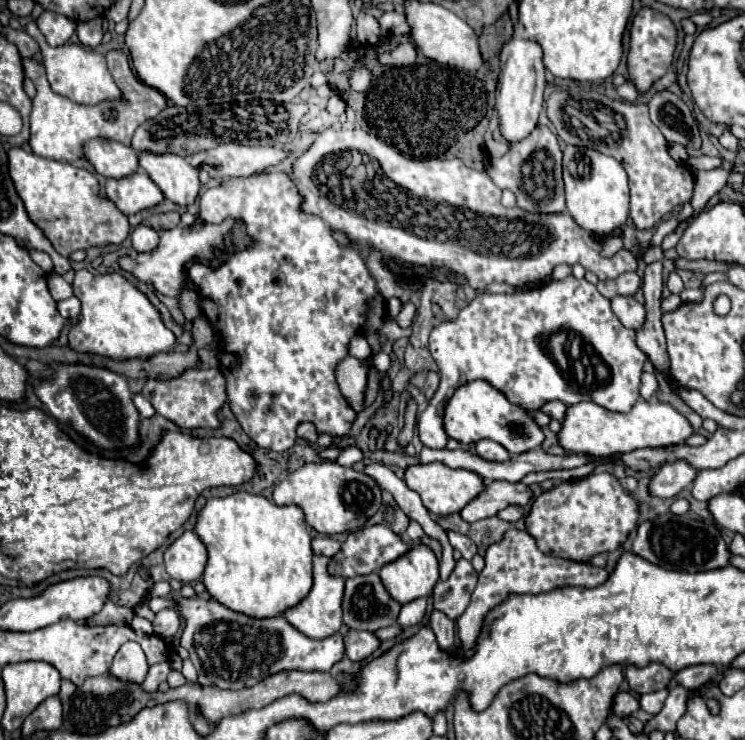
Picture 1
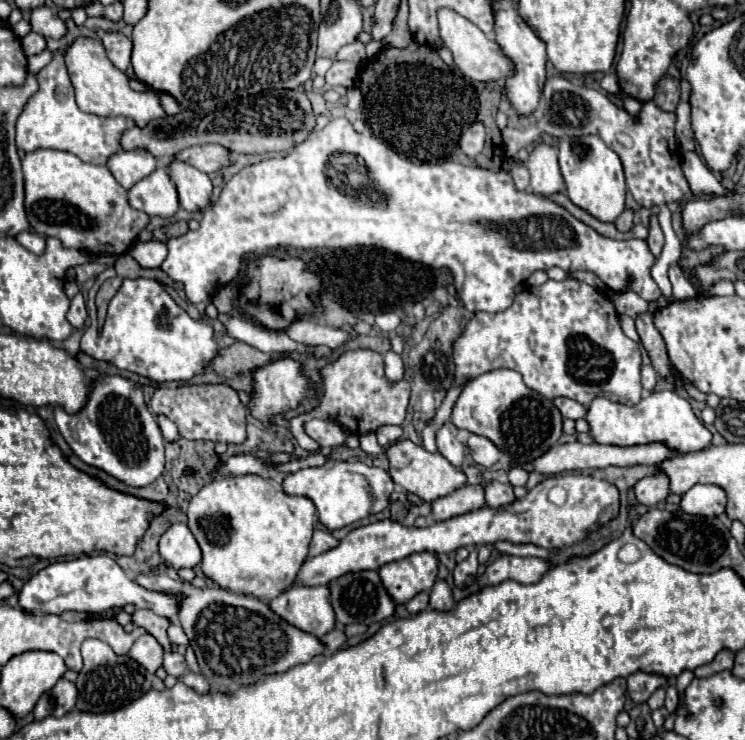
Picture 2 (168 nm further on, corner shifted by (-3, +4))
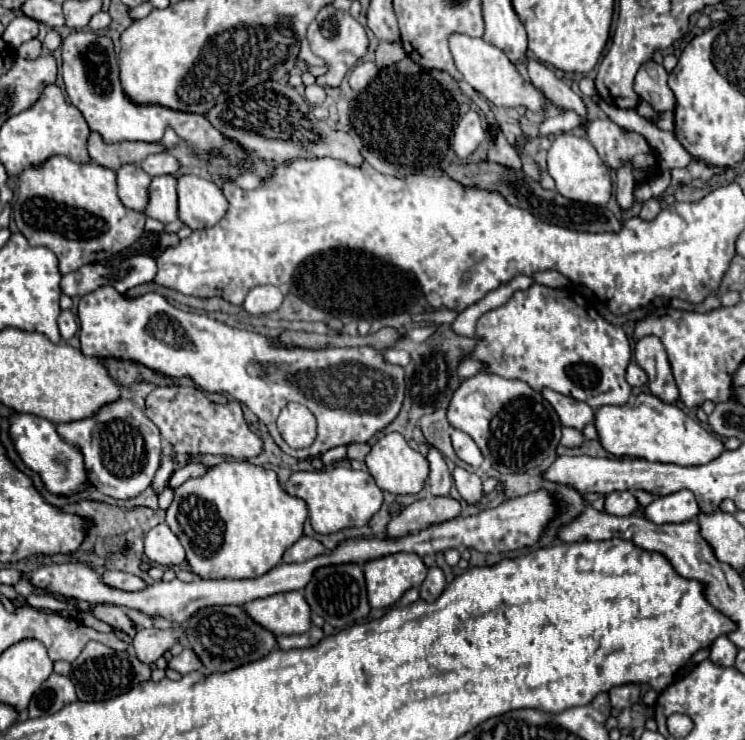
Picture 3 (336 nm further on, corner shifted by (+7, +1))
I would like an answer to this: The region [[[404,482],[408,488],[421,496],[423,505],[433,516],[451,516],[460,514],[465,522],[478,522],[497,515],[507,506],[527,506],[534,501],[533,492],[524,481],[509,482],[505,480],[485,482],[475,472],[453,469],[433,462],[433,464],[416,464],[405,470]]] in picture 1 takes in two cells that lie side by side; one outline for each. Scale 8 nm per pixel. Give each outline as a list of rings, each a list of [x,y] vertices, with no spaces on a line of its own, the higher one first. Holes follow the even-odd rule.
[[[433,462],[433,464],[416,464],[405,470],[404,482],[408,488],[417,492],[421,496],[423,505],[427,507],[429,513],[433,516],[451,516],[460,514],[462,508],[469,504],[470,500],[475,500],[485,489],[486,482],[475,472],[453,469]]]
[[[505,480],[486,482],[485,489],[475,500],[462,508],[460,515],[465,522],[478,522],[497,515],[507,506],[527,506],[534,501],[533,492],[524,481]]]

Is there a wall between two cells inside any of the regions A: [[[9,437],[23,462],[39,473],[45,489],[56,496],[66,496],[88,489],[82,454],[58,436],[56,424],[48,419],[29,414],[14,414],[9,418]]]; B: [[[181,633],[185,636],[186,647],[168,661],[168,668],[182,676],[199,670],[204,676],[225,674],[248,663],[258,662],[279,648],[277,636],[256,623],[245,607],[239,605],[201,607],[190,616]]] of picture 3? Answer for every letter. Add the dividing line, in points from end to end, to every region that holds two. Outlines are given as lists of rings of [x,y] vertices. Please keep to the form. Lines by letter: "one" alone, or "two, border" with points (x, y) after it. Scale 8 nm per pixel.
A: one
B: two, border (186, 647), (201, 664), (201, 669)

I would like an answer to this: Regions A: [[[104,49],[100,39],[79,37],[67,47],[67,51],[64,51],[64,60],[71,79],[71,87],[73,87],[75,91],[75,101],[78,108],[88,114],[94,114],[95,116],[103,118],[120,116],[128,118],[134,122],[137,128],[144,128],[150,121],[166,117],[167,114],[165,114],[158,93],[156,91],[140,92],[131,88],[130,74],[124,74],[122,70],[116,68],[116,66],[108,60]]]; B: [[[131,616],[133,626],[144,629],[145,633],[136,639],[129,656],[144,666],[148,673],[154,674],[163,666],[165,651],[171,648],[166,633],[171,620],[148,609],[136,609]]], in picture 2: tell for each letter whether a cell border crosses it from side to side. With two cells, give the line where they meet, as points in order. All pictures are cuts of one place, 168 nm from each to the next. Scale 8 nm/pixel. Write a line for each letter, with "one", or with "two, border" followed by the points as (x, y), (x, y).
A: one
B: two, border (145, 633), (150, 633), (166, 649)

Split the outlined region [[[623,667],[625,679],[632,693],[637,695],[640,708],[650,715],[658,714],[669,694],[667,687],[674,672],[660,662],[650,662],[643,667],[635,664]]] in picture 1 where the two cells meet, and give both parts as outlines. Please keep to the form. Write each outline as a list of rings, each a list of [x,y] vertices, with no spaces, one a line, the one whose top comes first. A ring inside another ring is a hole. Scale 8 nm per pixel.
[[[650,662],[643,667],[635,664],[627,664],[623,667],[629,688],[637,696],[667,688],[674,677],[674,672],[660,662]]]
[[[662,688],[662,690],[656,690],[646,693],[644,695],[638,695],[640,708],[649,714],[658,714],[661,711],[663,703],[665,703],[666,696],[669,694],[668,688]]]

